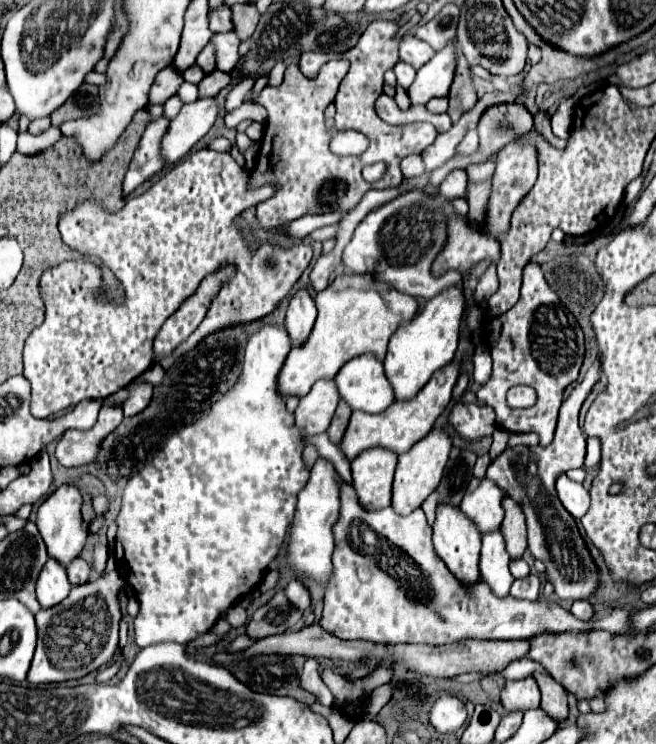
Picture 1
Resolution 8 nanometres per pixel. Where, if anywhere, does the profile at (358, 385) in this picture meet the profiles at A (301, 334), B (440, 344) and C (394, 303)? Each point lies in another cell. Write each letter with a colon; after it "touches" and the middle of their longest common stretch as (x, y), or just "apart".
A: apart
B: touches (388, 379)
C: touches (358, 356)

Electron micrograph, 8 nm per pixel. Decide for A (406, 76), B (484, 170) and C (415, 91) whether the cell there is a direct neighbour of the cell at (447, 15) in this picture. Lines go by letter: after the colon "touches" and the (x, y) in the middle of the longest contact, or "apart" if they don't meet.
A: apart
B: apart
C: touches (445, 45)

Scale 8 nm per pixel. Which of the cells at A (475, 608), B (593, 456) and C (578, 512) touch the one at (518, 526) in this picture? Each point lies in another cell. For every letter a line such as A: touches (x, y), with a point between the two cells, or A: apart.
A: apart
B: apart
C: apart

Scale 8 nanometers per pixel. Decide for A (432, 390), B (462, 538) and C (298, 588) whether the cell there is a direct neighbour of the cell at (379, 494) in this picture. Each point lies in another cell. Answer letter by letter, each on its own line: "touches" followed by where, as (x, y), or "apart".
A: touches (377, 447)
B: apart
C: apart

